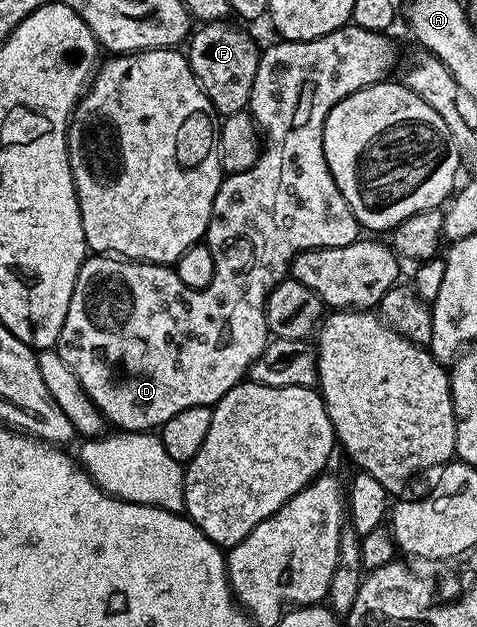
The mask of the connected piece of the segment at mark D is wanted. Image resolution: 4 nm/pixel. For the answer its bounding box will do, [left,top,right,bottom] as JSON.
[57,25,399,432]

